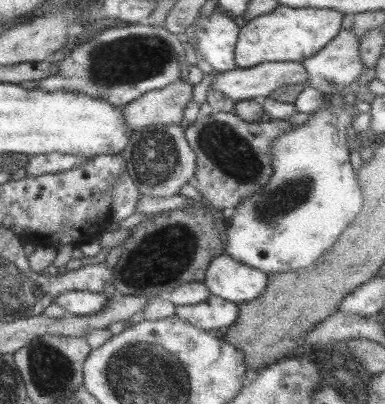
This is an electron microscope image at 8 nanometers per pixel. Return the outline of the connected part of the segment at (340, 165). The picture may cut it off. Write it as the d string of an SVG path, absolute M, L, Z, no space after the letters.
M333 106L332 109L319 109L313 116L309 118L305 123L295 126L291 132L286 132L272 140L271 148L271 178L267 181L265 187L260 188L257 192L248 196L242 204L233 208L233 210L227 212L227 225L225 232L225 254L231 256L232 259L239 261L240 263L247 264L248 267L256 268L261 272L296 272L299 269L309 267L311 264L321 256L324 250L331 248L332 244L337 240L337 237L341 234L341 231L355 218L355 215L359 212L363 199L361 191L357 186L357 179L355 178L355 172L349 163L349 153L347 151L345 138L345 128L347 124L351 122L349 113L341 107Z

